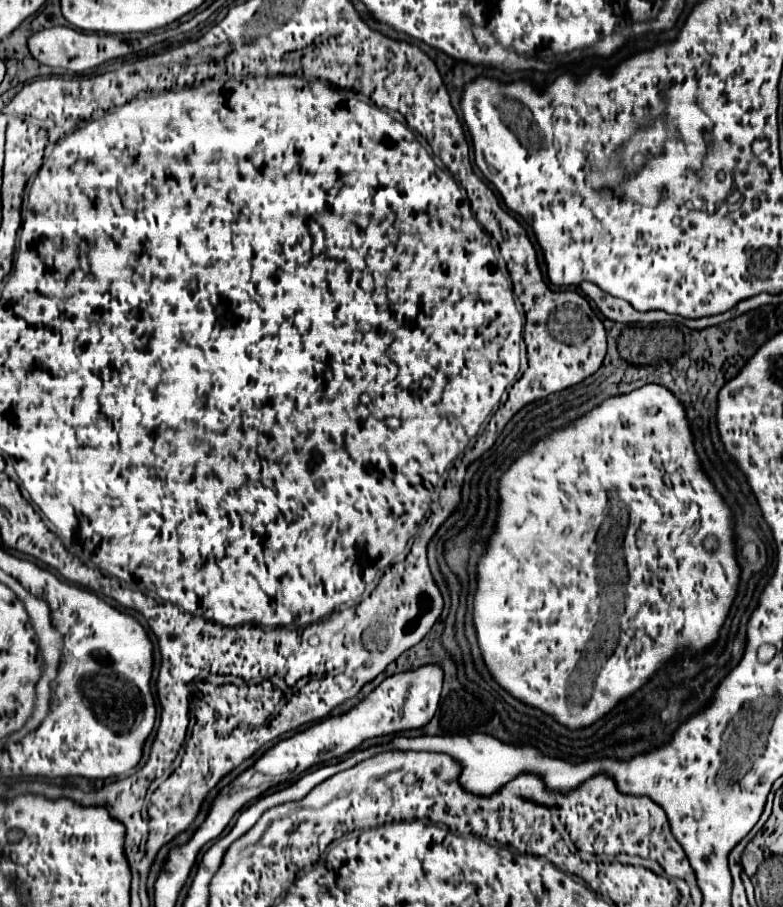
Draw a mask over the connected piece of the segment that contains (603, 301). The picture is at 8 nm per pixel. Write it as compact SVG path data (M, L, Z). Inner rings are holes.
M583 281L581 283L581 289L587 297L591 297L597 307L601 309L601 313L607 317L607 319L613 319L613 321L621 321L621 323L635 323L635 321L649 321L649 323L655 323L655 321L679 321L677 315L669 315L665 311L637 311L631 307L631 303L619 299L619 297L611 297L609 293L601 291L595 283L589 283L589 281Z

